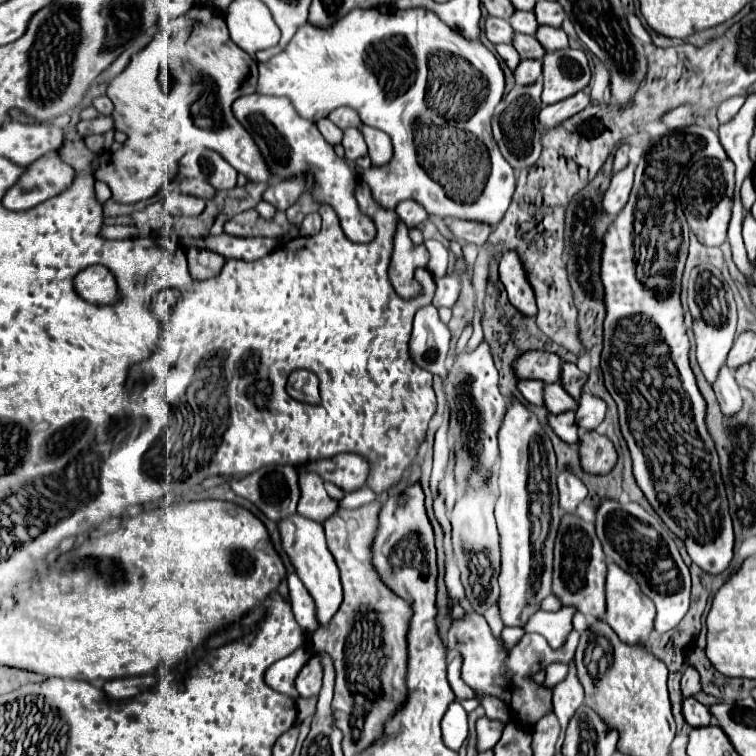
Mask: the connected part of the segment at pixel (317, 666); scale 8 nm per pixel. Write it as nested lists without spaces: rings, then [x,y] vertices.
[[[315,655],[303,665],[301,673],[297,675],[295,687],[301,697],[317,697],[321,691],[321,683],[323,683],[323,665]]]

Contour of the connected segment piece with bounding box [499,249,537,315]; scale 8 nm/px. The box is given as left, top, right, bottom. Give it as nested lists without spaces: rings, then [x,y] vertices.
[[[509,249],[503,253],[499,261],[499,275],[501,281],[507,289],[509,301],[523,313],[523,315],[535,315],[537,305],[535,305],[535,291],[527,279],[525,265],[515,249]]]

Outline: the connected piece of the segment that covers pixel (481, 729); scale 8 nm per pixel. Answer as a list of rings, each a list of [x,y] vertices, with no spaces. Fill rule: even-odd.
[[[481,717],[481,719],[477,719],[475,727],[477,727],[477,753],[493,749],[495,743],[499,741],[499,737],[501,737],[503,725],[489,721],[487,717]]]

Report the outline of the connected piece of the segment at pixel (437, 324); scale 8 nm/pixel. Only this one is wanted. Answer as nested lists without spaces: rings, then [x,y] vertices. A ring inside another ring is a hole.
[[[433,305],[419,309],[413,321],[413,333],[409,341],[411,359],[421,369],[427,369],[429,373],[439,375],[443,381],[447,381],[449,371],[445,367],[445,359],[449,355],[449,343],[451,331],[439,319],[437,309]]]

